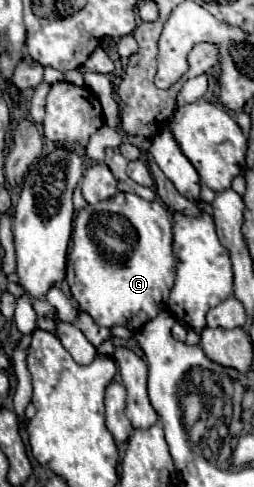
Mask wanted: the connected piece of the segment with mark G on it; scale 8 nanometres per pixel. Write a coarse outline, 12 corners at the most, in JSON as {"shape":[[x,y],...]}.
{"shape":[[134,193],[74,221],[70,291],[140,331],[176,277],[172,225]]}

